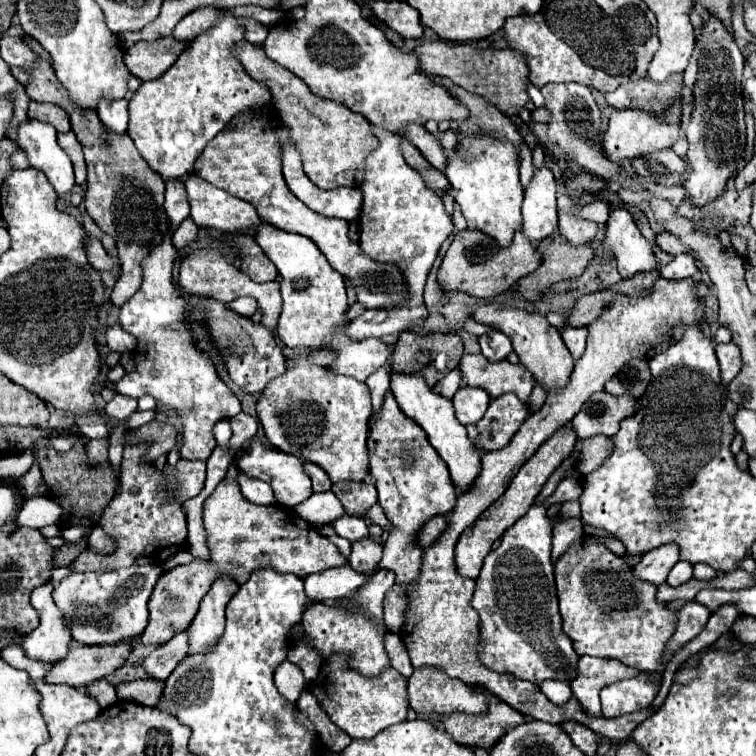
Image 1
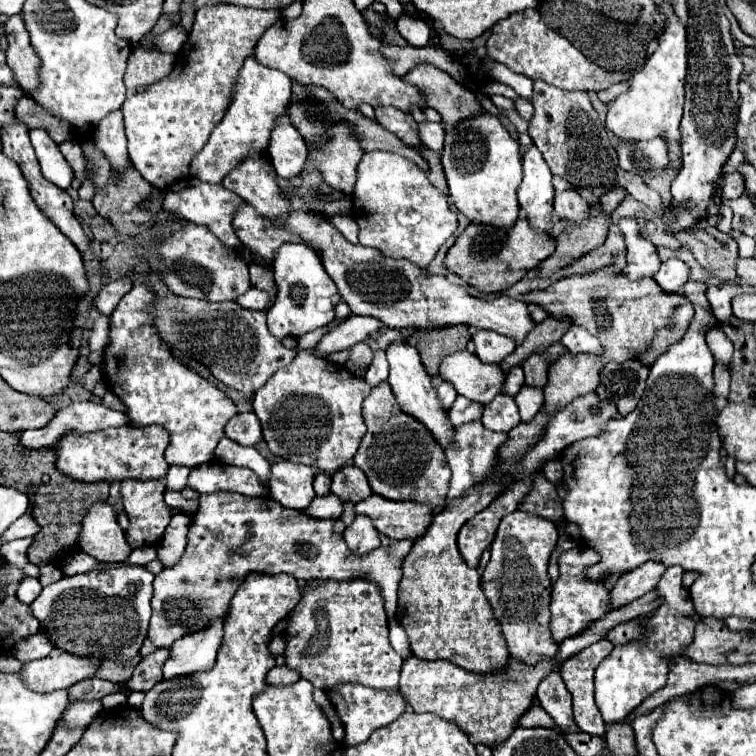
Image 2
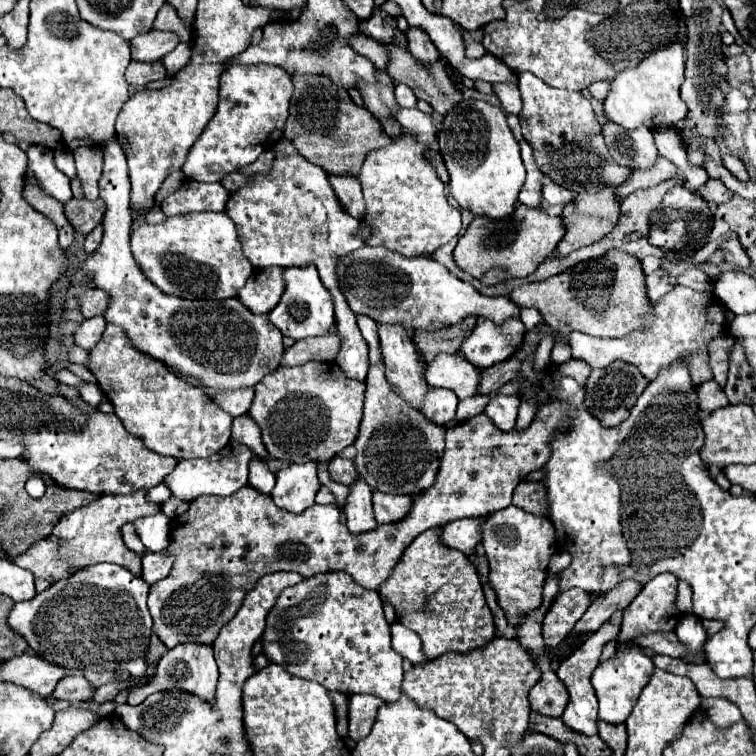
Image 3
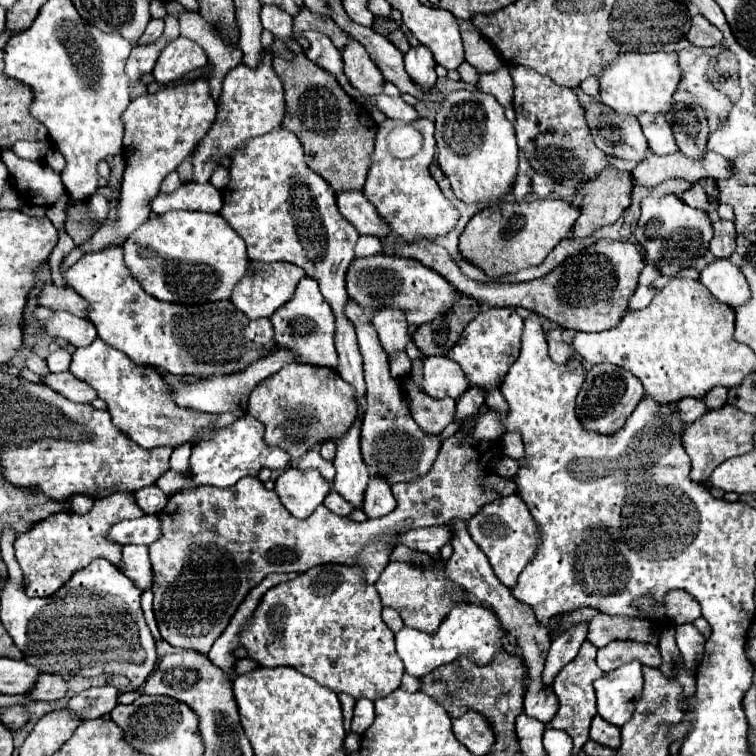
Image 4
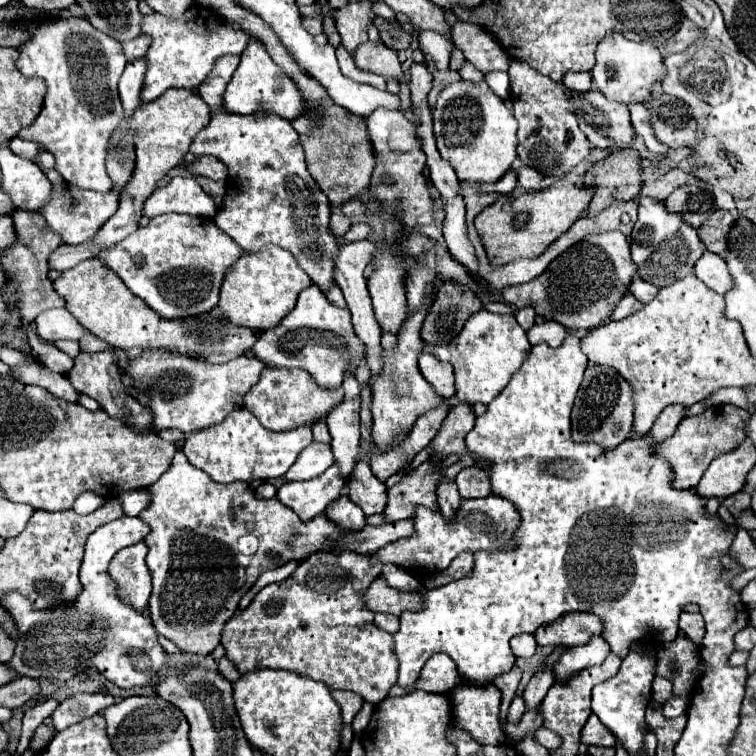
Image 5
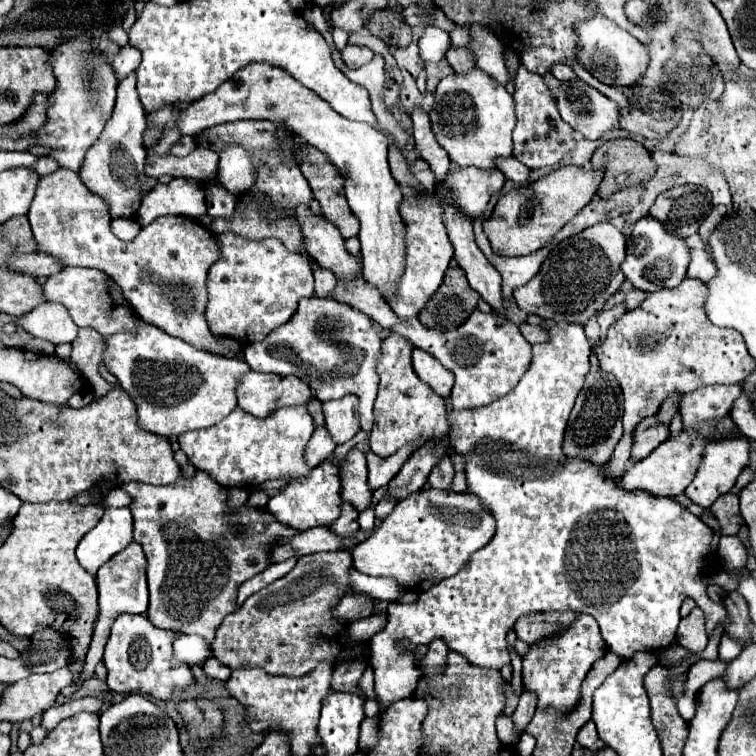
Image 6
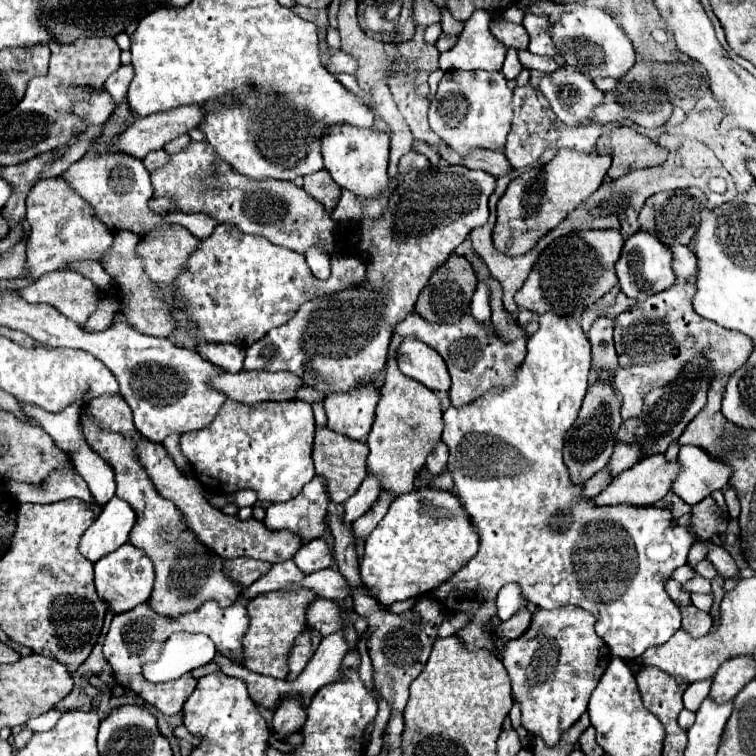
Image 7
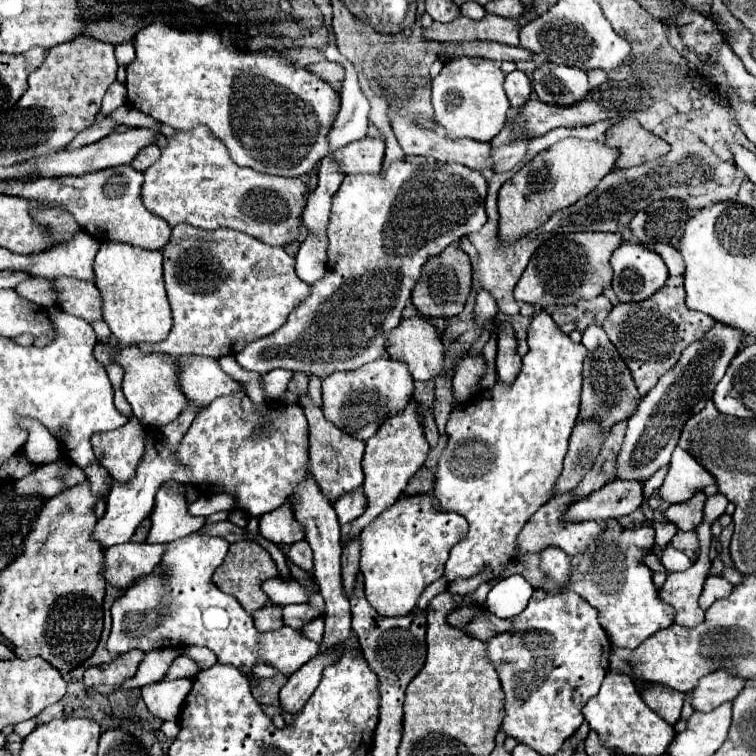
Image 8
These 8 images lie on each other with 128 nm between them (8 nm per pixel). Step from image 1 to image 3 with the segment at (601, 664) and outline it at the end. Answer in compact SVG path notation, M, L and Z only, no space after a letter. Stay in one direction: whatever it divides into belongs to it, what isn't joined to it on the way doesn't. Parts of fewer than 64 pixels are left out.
M612 622L604 624L600 630L596 630L594 634L590 634L586 638L586 642L580 648L576 648L576 652L572 652L566 660L562 660L560 666L558 666L558 670L556 670L558 678L566 684L568 692L570 692L570 702L568 702L564 714L562 714L562 720L564 720L564 724L568 724L568 728L572 728L572 730L576 730L580 734L593 736L598 733L598 700L596 694L594 694L594 688L590 684L590 676L592 676L594 668L600 662L600 656L602 656L602 650L604 650L606 642L616 640L618 632L620 632L618 624L612 624Z

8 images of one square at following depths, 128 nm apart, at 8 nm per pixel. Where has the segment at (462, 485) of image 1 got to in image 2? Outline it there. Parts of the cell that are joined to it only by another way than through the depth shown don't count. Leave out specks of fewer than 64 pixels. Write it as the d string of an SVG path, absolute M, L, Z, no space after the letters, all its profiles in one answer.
M396 342L386 350L386 356L388 356L388 364L390 364L388 384L390 384L390 388L398 400L398 406L406 414L420 420L430 430L430 434L436 436L436 442L442 446L442 450L446 450L448 444L452 444L452 440L454 440L454 426L450 424L448 412L444 410L444 406L442 406L442 402L434 390L432 378L424 372L424 366L420 364L418 350L404 344L404 342Z

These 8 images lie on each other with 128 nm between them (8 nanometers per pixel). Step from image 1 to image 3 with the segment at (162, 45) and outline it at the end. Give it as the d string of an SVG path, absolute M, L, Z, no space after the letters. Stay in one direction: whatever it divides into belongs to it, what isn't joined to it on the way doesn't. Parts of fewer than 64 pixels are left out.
M162 60L156 62L130 62L126 68L126 82L132 86L146 86L152 80L166 78L168 72L162 64Z

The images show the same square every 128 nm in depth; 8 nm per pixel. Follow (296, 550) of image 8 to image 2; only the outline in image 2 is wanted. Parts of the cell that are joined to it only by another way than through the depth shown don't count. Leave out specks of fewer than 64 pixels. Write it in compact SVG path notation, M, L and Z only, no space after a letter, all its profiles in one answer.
M324 580L322 586L302 592L300 604L292 610L286 626L288 648L284 652L286 664L292 670L298 670L302 678L312 682L316 688L332 688L336 684L366 684L378 690L398 688L402 658L394 652L388 640L388 618L384 612L384 598L380 588L370 580L352 580L336 582Z

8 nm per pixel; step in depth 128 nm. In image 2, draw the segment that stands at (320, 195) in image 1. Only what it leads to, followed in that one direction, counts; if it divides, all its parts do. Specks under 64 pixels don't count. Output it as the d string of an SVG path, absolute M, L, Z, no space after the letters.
M286 114L276 118L268 154L276 172L280 172L280 178L284 180L298 176L304 166L304 158L308 158L308 146Z

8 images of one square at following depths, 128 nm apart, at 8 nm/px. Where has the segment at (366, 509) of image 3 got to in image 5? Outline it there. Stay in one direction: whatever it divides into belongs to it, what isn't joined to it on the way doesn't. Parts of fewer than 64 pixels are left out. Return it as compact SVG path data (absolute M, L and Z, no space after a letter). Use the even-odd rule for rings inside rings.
M238 54L218 58L208 80L198 88L198 94L212 110L212 120L194 138L190 152L216 156L228 166L226 196L214 222L246 252L258 252L268 244L288 250L312 282L322 292L328 292L336 284L334 256L342 246L342 238L330 230L330 202L310 176L298 132L288 120L276 114L256 120L254 116L224 110L222 96L238 62ZM352 372L344 374L344 402L336 406L326 418L332 434L332 452L340 470L340 476L348 482L360 452L360 384Z

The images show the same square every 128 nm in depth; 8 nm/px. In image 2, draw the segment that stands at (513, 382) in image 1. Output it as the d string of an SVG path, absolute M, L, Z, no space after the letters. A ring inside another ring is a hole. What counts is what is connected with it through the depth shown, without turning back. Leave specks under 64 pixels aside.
M466 350L444 358L440 364L440 376L452 382L458 394L482 404L488 404L500 394L506 380L506 372L500 364L484 364L476 354ZM522 386L520 392L516 394L516 405L523 422L532 420L536 412L542 408L542 404L544 404L544 392L540 388Z

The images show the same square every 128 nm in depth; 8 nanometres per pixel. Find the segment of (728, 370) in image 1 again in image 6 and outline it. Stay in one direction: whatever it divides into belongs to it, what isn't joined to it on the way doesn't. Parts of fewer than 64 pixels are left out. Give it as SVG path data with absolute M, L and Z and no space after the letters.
M656 416L644 418L642 424L638 424L636 432L634 432L634 444L632 444L632 460L638 462L642 458L646 458L652 450L656 450L656 446L660 446L666 438L670 436L668 424L662 424L660 420L656 420Z

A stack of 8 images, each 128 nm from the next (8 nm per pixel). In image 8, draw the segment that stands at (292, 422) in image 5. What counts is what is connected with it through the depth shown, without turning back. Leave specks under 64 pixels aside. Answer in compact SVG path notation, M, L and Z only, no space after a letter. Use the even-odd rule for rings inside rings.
M182 356L180 358L180 388L190 400L190 406L182 412L180 424L192 424L196 408L208 406L212 400L242 392L242 384L234 382L214 358L206 356ZM276 368L276 370L272 370L272 372L262 374L260 378L262 378L262 386L264 386L266 394L276 400L276 398L280 398L280 396L286 392L286 386L288 386L288 382L290 382L292 376L294 376L292 370Z

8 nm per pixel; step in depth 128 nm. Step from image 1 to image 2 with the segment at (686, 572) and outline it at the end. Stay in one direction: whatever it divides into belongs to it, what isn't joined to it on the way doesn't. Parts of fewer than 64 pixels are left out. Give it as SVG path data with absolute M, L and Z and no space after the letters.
M670 566L660 584L658 592L664 600L664 604L654 612L654 616L646 618L648 624L648 636L644 644L634 642L628 646L614 648L614 652L598 666L596 670L596 704L602 712L602 718L606 724L622 722L628 718L628 714L640 706L644 698L654 694L656 690L664 688L668 678L668 664L674 662L682 652L692 644L694 640L694 628L700 622L700 616L694 610L694 604L690 600L690 594L682 588L682 576L684 568Z

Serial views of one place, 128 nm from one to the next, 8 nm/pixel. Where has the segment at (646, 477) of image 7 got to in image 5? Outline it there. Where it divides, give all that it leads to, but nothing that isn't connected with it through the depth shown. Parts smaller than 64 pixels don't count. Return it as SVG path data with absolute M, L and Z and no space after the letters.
M720 404L714 408L708 408L704 414L684 418L680 422L678 430L674 432L674 436L664 440L656 450L658 456L664 456L672 462L672 470L676 472L674 488L678 488L678 490L696 488L702 474L706 472L706 468L710 466L710 462L716 456L730 452L732 448L738 448L746 440L744 426L748 420L750 420L748 410L742 410L742 408L730 406L730 404Z

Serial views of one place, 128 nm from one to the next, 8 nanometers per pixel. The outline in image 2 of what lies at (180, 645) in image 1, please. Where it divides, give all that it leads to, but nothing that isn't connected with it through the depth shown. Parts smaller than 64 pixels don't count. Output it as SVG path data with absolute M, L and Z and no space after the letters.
M156 648L152 654L142 658L142 662L134 668L134 676L124 684L130 690L142 690L148 692L162 680L162 666L170 656L170 648Z

